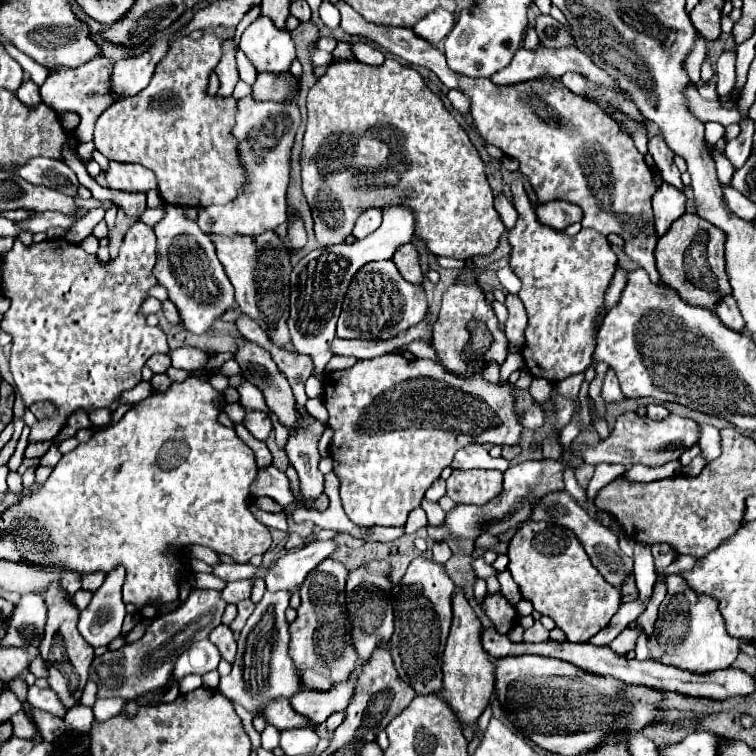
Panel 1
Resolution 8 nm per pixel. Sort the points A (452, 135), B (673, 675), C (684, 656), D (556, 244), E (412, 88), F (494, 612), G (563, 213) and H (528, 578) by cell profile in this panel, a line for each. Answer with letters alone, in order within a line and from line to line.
A E
B
C
D
F
G
H

